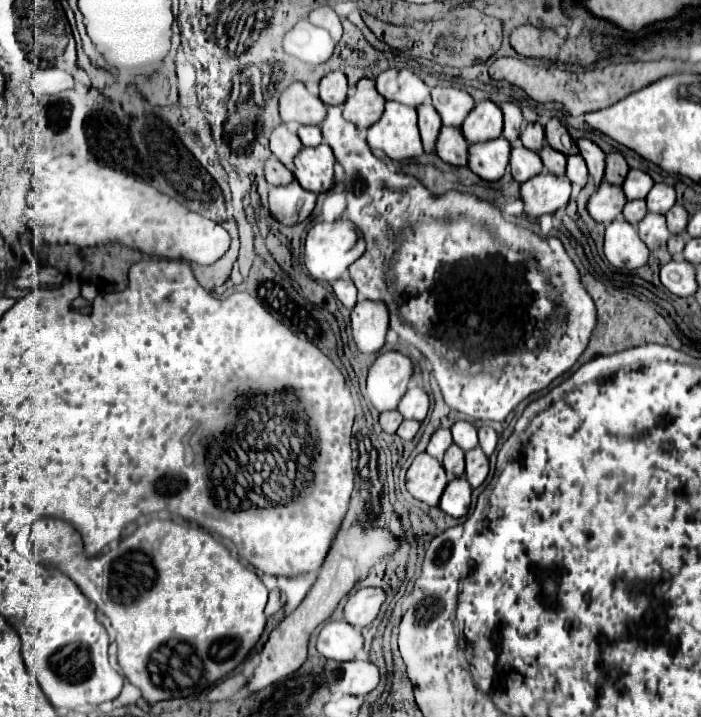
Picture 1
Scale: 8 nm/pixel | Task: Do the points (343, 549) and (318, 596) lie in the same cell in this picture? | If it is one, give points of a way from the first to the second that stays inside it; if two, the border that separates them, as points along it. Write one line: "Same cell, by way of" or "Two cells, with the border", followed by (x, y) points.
Same cell, by way of (332, 571)

